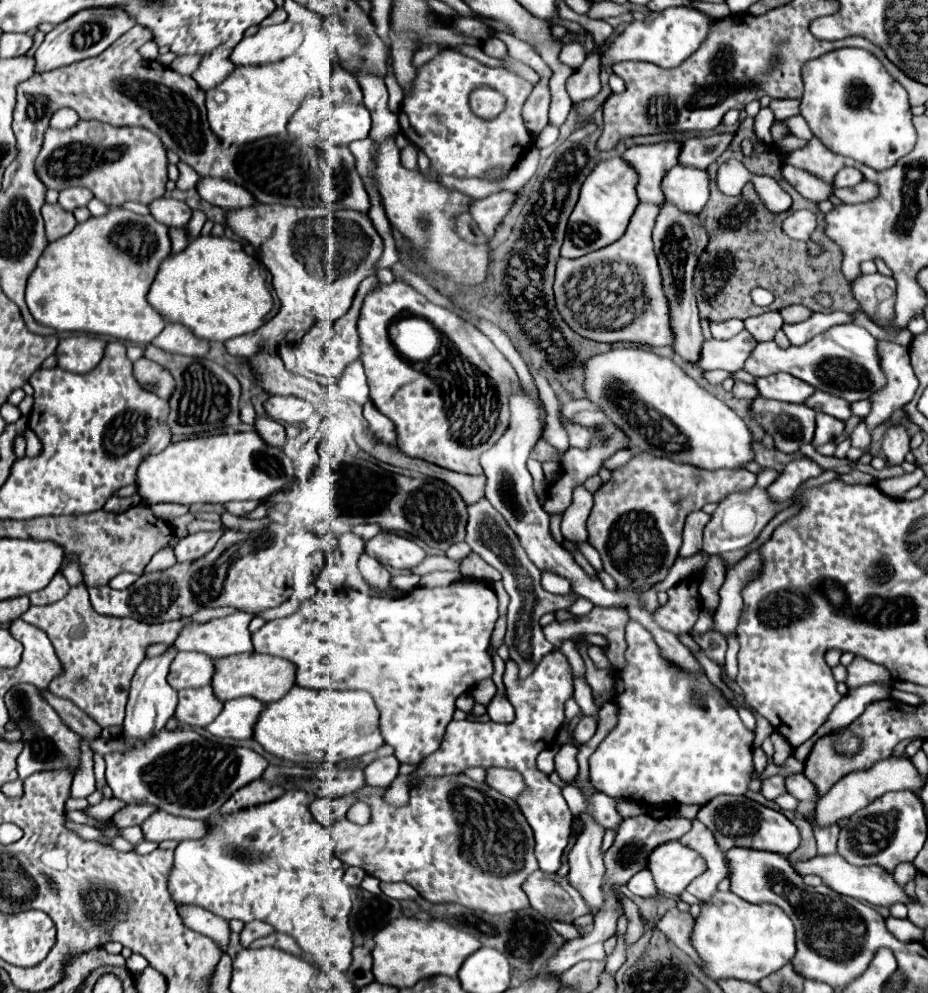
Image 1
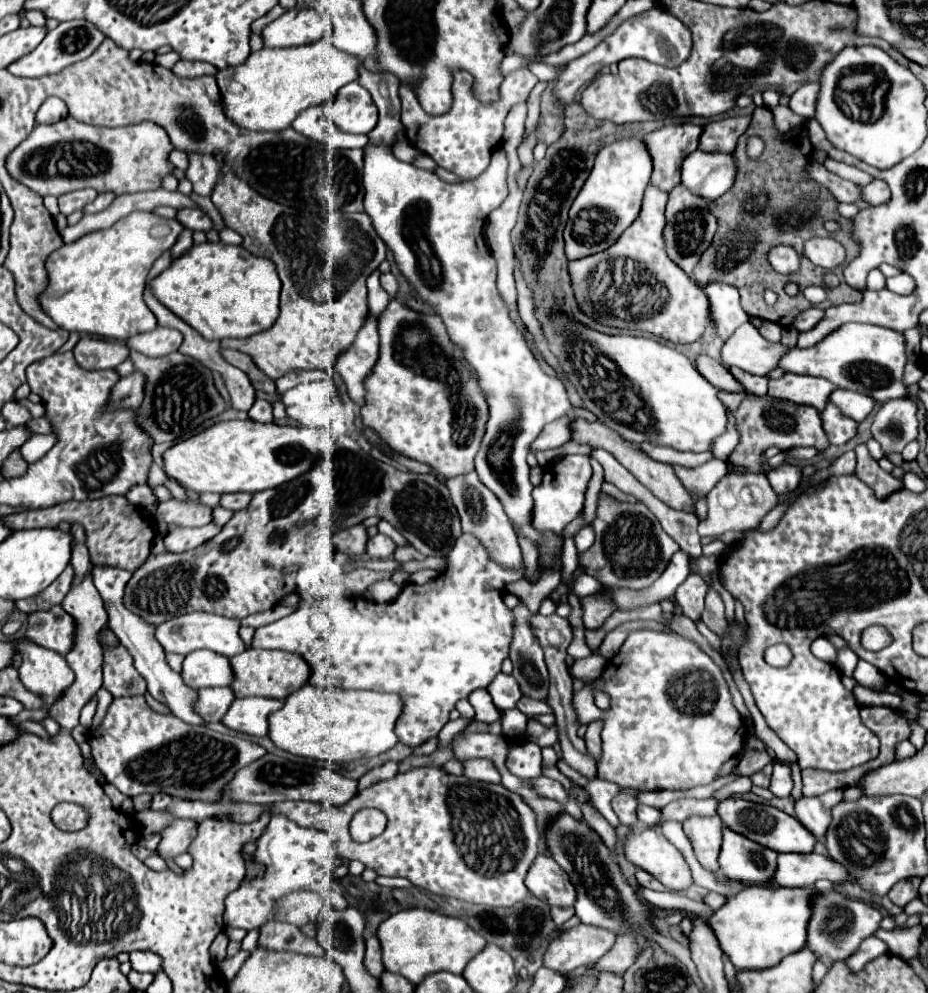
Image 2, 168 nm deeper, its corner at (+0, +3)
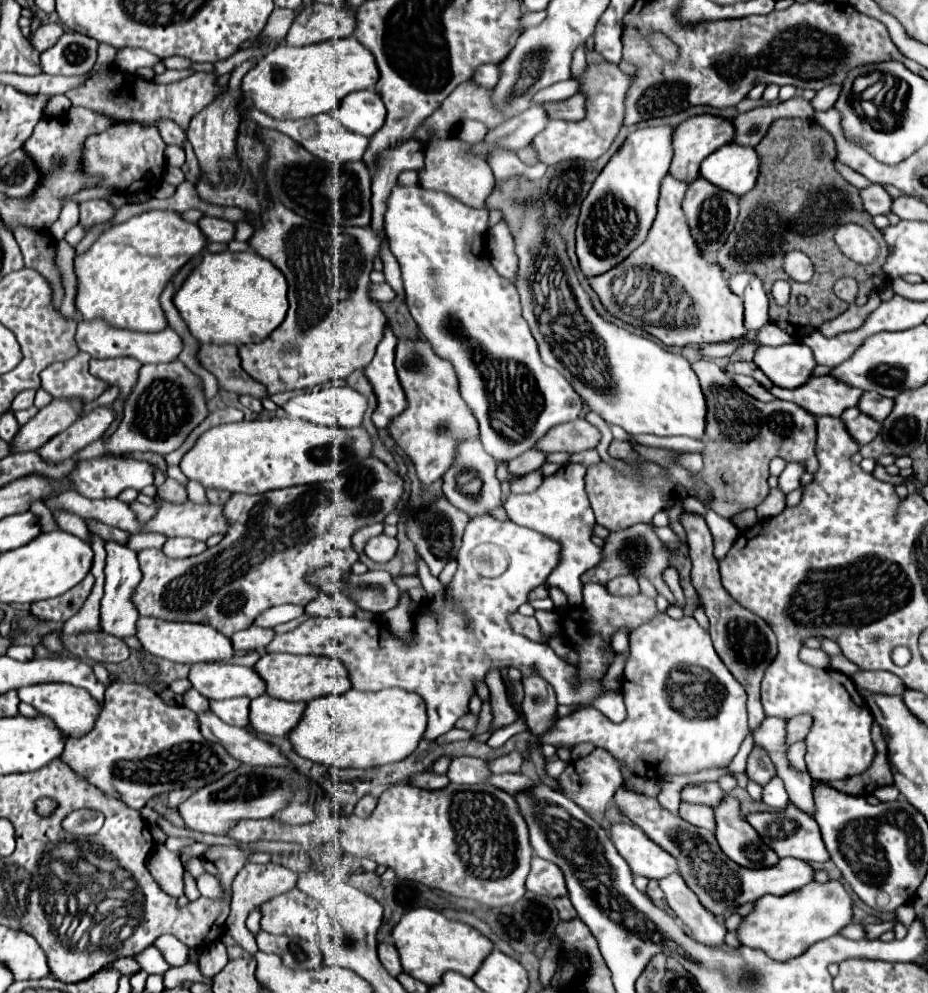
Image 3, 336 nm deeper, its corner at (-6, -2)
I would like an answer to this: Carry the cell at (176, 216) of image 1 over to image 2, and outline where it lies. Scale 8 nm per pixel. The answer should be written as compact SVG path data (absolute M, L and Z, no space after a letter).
M180 209L176 219L186 229L192 229L192 231L204 231L204 233L208 233L210 229L214 229L212 219L204 211L200 211L200 209Z

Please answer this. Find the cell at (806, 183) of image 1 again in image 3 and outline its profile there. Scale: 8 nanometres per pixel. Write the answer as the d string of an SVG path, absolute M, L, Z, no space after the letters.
M872 184L872 186L864 188L864 190L860 190L860 200L862 200L864 210L870 216L886 214L890 210L890 194L878 184Z

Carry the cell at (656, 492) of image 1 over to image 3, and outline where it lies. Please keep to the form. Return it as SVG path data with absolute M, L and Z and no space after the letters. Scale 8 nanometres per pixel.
M640 522L640 524L634 524L630 528L624 528L624 530L616 530L616 532L610 532L610 536L604 540L604 548L602 548L602 562L590 570L586 570L582 574L582 582L598 582L598 584L608 584L612 578L616 576L634 576L634 578L648 578L656 592L660 596L664 596L670 604L674 602L674 596L670 592L670 588L666 586L662 574L664 570L672 564L672 558L674 558L674 550L668 548L658 536L656 536L656 526L652 522Z

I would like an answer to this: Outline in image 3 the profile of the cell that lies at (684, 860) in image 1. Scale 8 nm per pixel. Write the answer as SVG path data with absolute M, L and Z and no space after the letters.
M624 822L614 824L610 838L618 854L628 862L632 874L662 880L678 872L678 860L652 842L638 826Z

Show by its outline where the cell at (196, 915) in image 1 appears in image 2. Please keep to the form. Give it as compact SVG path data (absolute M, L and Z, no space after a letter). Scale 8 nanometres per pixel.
M220 933L212 945L210 945L210 953L212 953L212 961L216 961L216 965L226 957L226 945L228 945L228 937L224 933Z

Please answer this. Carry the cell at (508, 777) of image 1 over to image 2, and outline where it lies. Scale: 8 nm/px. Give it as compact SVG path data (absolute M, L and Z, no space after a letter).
M472 759L472 761L462 761L464 771L462 775L472 779L472 781L488 781L488 783L500 783L500 773L488 759Z

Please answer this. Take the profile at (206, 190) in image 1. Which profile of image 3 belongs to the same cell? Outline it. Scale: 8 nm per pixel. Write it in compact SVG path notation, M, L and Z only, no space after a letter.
M160 122L158 130L160 130L160 134L162 134L166 144L174 144L174 146L184 148L188 136L186 136L186 132L178 124L174 124L174 122Z

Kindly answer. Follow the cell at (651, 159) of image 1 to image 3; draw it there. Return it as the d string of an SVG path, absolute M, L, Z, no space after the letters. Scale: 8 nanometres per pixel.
M694 116L694 118L688 118L686 122L682 122L676 130L674 130L674 136L672 136L672 148L674 148L674 158L672 158L672 164L670 164L670 174L686 184L694 182L694 178L698 178L698 168L700 168L700 162L712 154L714 150L718 150L720 146L728 144L732 140L732 134L734 134L734 126L730 120L726 118L718 118L718 116Z

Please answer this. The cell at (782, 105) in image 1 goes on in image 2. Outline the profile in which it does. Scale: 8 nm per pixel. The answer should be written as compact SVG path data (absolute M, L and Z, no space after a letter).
M806 83L790 97L790 109L806 119L812 119L816 113L816 97L820 91L820 83Z

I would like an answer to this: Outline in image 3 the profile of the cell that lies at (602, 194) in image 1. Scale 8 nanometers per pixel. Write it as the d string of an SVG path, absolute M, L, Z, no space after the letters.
M670 126L640 128L632 132L596 178L588 198L582 202L576 228L576 256L586 276L610 270L646 240L656 216L660 182L668 174L672 160L670 138Z

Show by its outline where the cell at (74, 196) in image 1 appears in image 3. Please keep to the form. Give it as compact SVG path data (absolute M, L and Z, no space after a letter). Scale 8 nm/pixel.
M104 198L80 202L80 224L88 230L94 224L108 222L114 216L114 208Z

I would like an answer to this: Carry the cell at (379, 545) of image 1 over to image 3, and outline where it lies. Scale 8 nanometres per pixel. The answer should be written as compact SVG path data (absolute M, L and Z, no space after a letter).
M380 534L376 538L370 538L364 552L370 560L378 562L378 564L386 564L396 556L398 550L398 540L396 538L388 538L386 534Z

